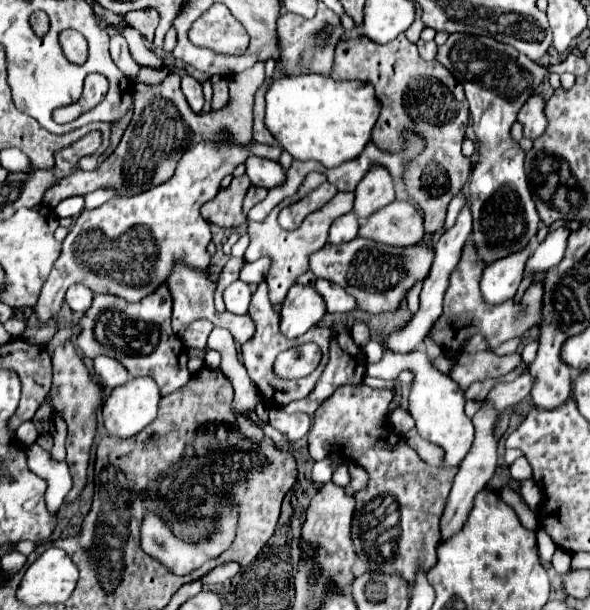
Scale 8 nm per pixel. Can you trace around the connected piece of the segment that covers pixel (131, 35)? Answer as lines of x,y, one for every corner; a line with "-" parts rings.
122,27
120,31
122,31
124,39
128,41
130,53
132,53
132,57
134,57
136,63
140,63
142,67
148,67
148,69
162,69
162,63
164,63
164,61
162,61
152,49
148,49
148,47
142,43
142,37
140,37
140,33
138,33
136,29
132,29
132,27

